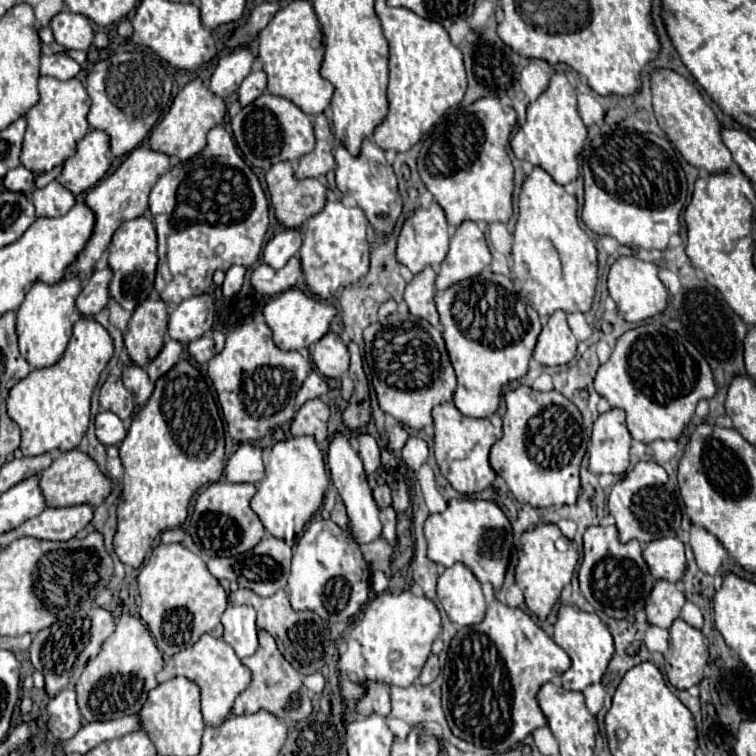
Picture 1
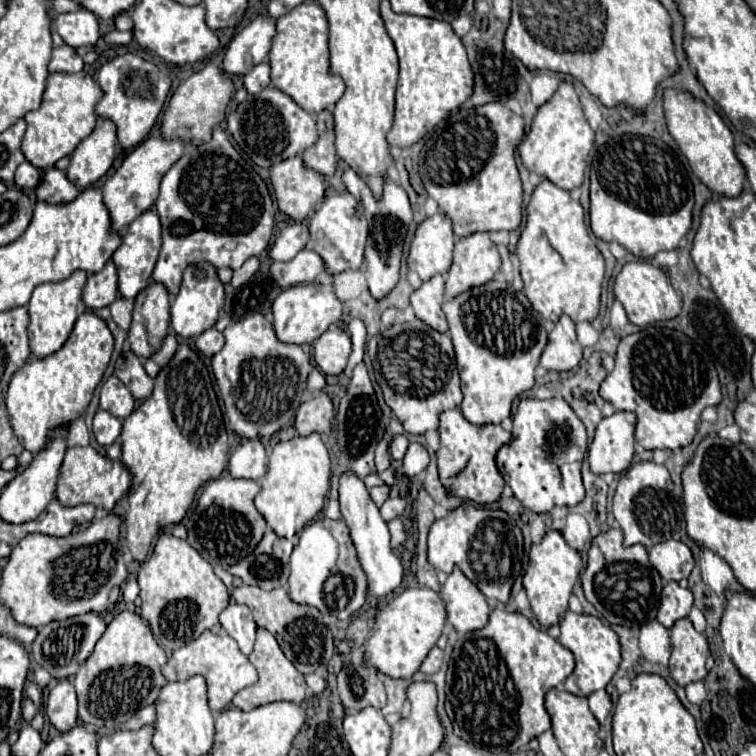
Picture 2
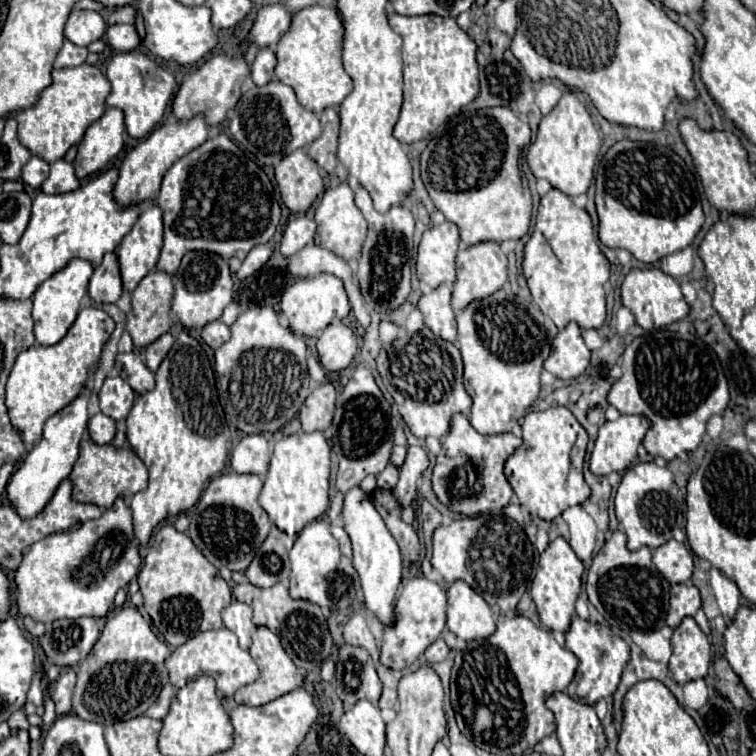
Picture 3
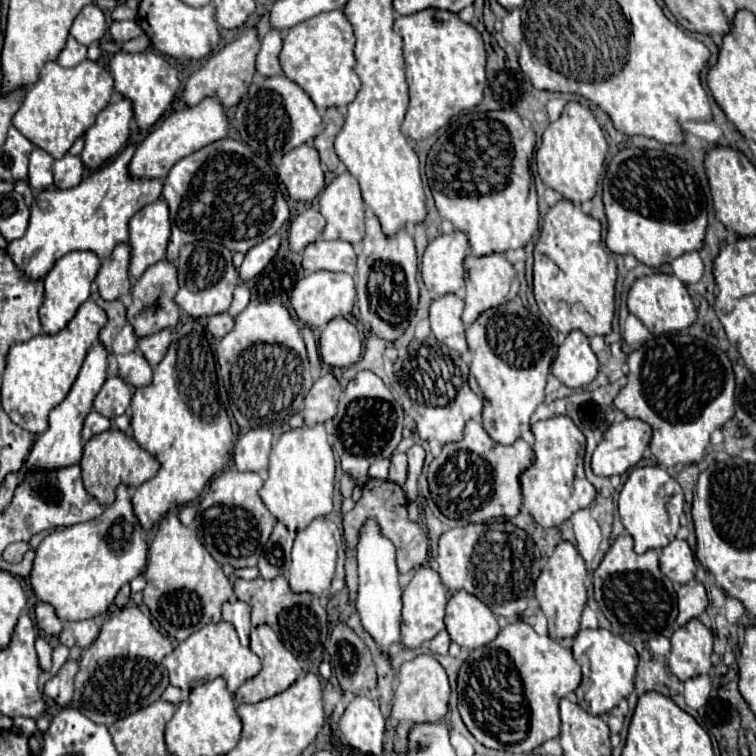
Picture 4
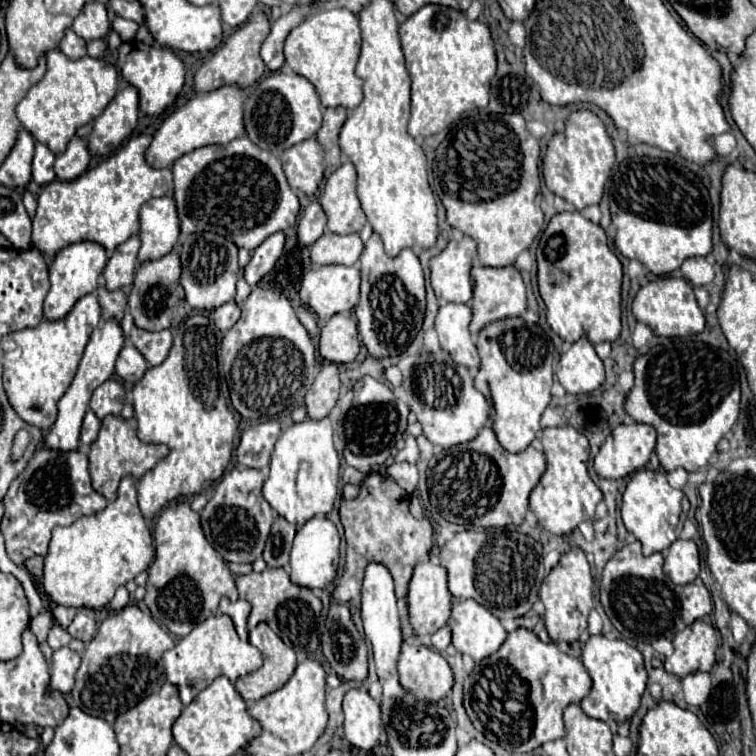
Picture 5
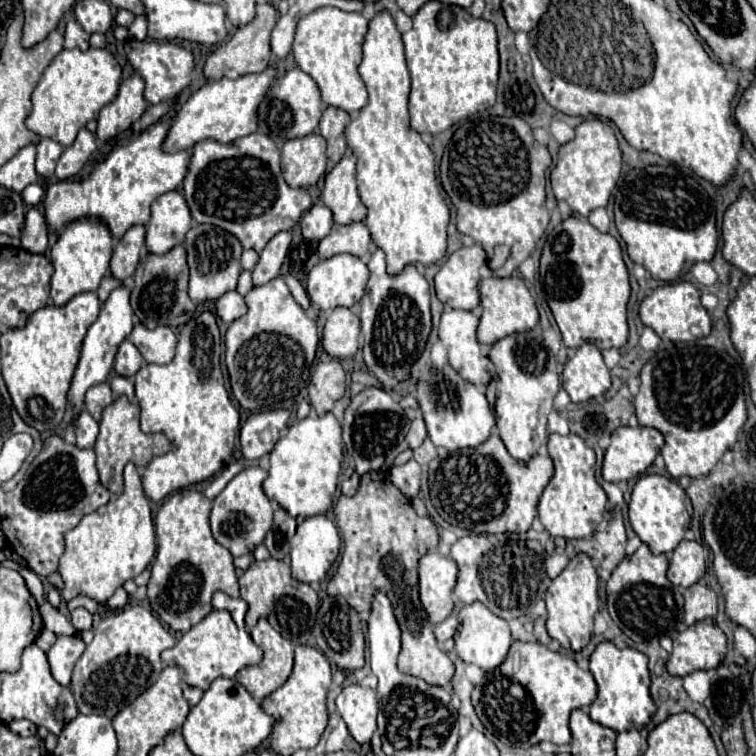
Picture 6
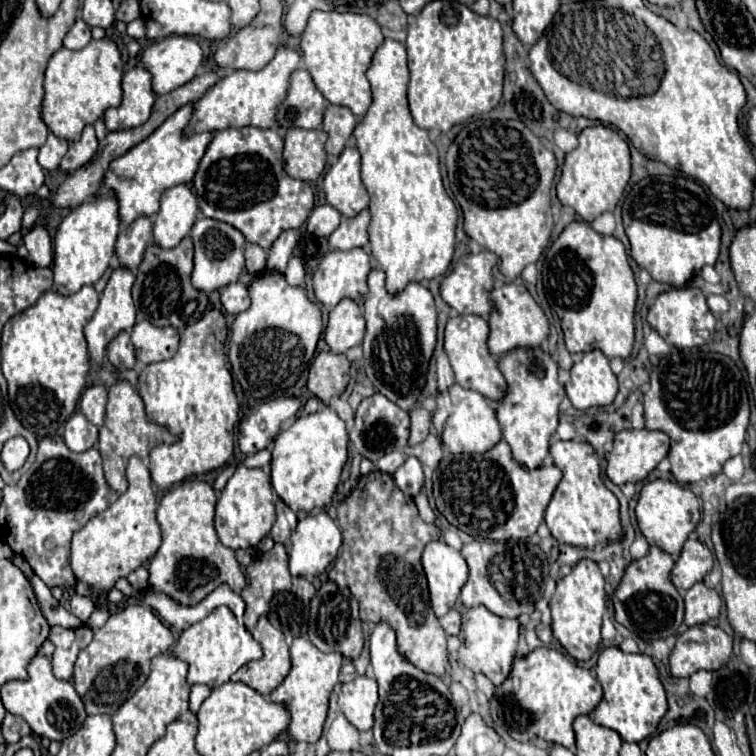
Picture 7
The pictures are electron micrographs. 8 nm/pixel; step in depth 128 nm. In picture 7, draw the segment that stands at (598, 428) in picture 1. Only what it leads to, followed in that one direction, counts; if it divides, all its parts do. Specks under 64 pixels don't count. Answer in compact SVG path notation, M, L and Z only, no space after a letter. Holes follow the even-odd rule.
M620 430L614 436L614 450L606 456L608 466L606 466L606 476L614 484L624 484L624 482L642 482L656 466L658 462L668 454L670 448L670 438L660 432L660 430Z

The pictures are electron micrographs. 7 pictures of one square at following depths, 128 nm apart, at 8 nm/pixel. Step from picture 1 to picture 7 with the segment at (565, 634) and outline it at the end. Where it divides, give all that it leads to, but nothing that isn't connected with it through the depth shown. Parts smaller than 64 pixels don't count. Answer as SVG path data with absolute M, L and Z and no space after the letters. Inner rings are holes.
M616 646L604 648L598 656L596 676L604 690L600 704L592 712L592 720L596 724L616 730L620 738L626 742L640 742L656 732L656 726L664 716L668 704L666 704L666 692L658 678L658 670L650 656L626 654Z

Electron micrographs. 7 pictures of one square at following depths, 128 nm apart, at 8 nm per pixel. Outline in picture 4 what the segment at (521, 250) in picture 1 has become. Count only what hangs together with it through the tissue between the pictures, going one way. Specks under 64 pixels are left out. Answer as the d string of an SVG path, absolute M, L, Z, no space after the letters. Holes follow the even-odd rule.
M570 200L556 202L544 216L540 238L534 246L534 298L540 312L548 322L562 334L582 330L586 336L606 336L612 330L614 318L614 284L616 284L616 262L604 250L600 238L600 222L584 214Z

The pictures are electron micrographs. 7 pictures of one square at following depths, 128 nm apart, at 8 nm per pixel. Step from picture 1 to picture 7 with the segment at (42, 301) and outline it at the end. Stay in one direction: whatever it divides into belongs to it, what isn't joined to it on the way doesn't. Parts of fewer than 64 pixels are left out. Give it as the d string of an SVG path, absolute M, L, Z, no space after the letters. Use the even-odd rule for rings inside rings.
M102 194L90 202L80 204L62 220L54 238L52 270L56 292L64 292L64 296L70 296L72 292L78 292L82 286L86 284L92 286L100 280L100 276L108 270L110 258L114 256L118 226L120 226L118 202L112 194Z

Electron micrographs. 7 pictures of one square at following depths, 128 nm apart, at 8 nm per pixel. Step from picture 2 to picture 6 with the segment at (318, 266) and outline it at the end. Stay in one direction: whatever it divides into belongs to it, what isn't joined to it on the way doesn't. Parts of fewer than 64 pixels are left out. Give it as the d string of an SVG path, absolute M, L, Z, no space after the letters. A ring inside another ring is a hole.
M354 222L348 226L334 226L326 238L318 244L320 260L332 258L336 254L352 254L364 258L370 250L370 232L364 222Z

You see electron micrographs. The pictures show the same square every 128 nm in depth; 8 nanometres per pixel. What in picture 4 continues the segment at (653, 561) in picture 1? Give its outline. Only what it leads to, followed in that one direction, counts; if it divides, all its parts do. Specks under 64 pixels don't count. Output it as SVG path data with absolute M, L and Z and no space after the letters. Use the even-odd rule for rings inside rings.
M672 540L666 548L662 548L660 570L672 582L678 582L678 584L690 582L696 574L694 552L690 550L690 546L684 540Z

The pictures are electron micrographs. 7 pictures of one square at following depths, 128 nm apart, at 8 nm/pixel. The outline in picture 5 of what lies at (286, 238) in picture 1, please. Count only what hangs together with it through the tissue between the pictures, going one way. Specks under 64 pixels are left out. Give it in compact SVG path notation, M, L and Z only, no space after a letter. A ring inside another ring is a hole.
M312 200L298 220L298 228L296 228L298 244L300 246L314 244L324 234L324 228L326 228L326 214L324 214L320 202Z

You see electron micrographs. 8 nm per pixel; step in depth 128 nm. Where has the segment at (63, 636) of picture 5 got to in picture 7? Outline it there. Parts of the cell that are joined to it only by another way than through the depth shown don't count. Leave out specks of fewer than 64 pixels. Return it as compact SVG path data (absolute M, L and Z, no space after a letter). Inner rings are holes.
M34 576L30 582L32 582L32 588L36 592L40 610L42 610L42 614L48 620L50 626L58 624L62 628L80 628L82 622L74 614L70 614L68 610L64 610L64 606L60 606L60 602L52 596L50 588L38 576Z

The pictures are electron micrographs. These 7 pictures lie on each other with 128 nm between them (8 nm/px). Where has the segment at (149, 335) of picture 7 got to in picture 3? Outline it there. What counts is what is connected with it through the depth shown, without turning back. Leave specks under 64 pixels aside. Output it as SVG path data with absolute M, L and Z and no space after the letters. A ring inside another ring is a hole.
M168 332L168 334L162 334L162 336L160 336L156 342L152 342L150 346L144 348L144 360L146 360L146 364L148 364L148 368L150 368L152 372L158 370L160 362L164 360L164 356L166 356L168 350L172 348L172 344L174 344L174 338L172 338L172 334Z

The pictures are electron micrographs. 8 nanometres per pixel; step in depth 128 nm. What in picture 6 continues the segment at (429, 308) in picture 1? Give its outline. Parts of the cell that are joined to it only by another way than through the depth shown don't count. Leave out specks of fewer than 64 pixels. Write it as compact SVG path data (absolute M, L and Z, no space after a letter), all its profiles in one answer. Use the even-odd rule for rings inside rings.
M448 308L442 312L440 318L440 326L438 326L438 336L442 340L442 344L448 350L448 362L450 366L468 382L472 384L488 384L490 378L496 376L492 362L488 360L488 356L482 354L480 344L476 340L476 326L478 326L478 318L474 316L474 312L470 310L458 310L458 308Z

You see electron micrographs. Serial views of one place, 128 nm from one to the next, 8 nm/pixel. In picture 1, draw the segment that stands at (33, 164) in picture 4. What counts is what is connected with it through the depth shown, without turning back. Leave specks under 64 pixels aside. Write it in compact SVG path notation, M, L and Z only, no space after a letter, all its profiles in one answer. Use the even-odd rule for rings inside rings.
M18 166L4 176L4 186L10 192L28 192L34 186L34 174L24 166Z

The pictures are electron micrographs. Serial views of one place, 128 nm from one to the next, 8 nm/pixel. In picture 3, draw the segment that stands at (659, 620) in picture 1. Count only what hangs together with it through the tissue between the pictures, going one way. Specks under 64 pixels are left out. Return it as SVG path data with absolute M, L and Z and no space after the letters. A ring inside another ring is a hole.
M674 584L666 624L670 628L676 628L684 616L694 616L698 612L698 608L700 608L698 588L686 586L686 584Z

